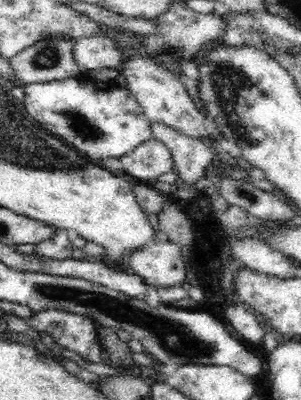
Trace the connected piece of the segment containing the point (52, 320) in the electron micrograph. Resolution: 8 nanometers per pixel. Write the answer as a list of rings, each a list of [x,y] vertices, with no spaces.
[[[59,310],[33,312],[26,322],[38,332],[45,332],[61,346],[77,352],[87,362],[101,363],[104,349],[97,335],[97,325],[91,317]]]

